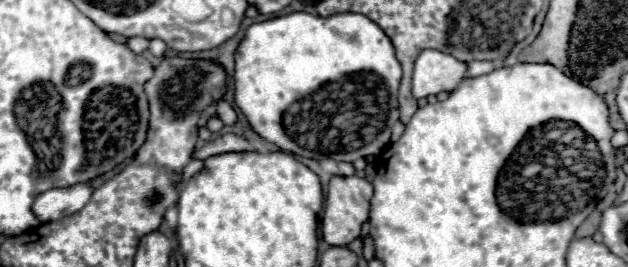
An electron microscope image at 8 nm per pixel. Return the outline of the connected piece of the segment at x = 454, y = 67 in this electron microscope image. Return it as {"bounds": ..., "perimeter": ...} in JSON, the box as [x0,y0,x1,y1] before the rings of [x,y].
{"bounds":[412,50,466,100],"perimeter":[[[422,50],[414,62],[412,96],[416,100],[438,92],[452,92],[466,76],[466,64],[438,50]]]}

